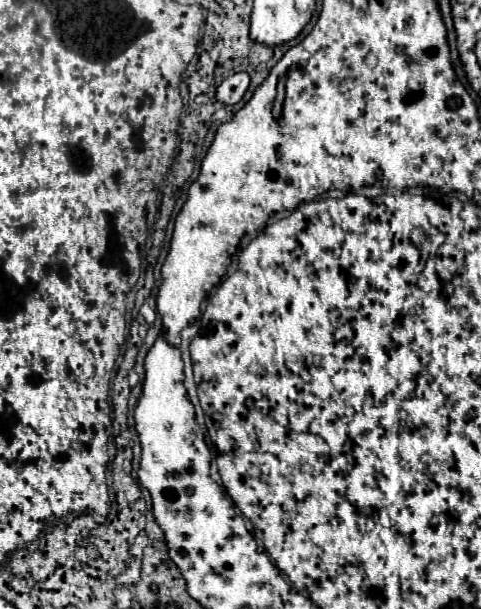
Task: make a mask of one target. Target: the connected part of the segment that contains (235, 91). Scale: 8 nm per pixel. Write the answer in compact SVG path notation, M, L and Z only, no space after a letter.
M235 72L227 76L217 88L217 100L223 104L237 104L249 88L247 72Z

